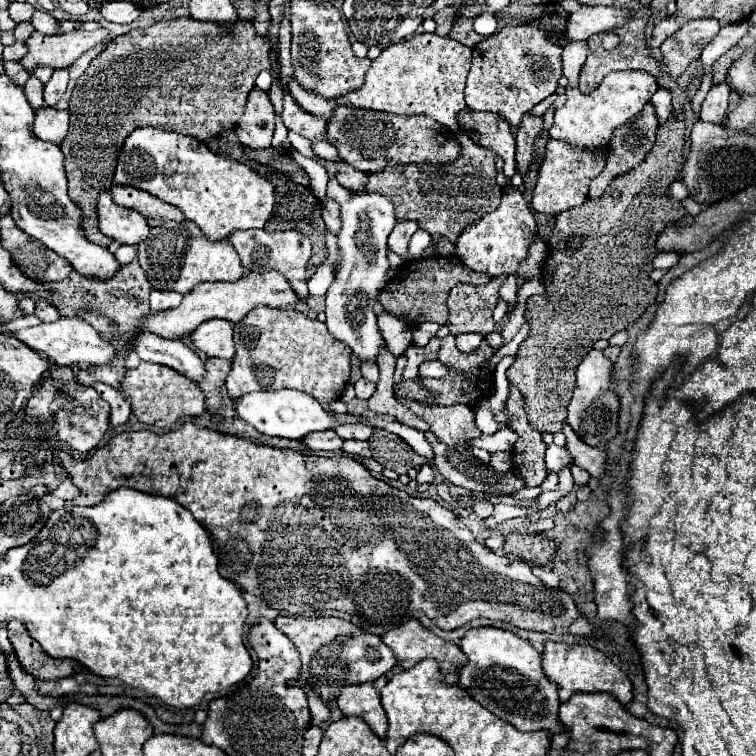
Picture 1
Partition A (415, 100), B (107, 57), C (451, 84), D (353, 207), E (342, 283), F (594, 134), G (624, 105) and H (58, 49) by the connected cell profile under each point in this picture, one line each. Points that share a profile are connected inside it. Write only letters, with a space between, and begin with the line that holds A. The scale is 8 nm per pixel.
A C
B
D E
F G
H

